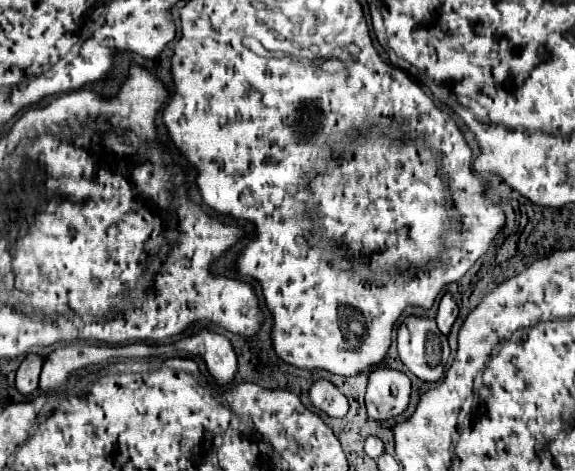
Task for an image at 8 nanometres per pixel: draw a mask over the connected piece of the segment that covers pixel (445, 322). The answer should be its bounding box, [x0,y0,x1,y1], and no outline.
[435,293,457,335]

